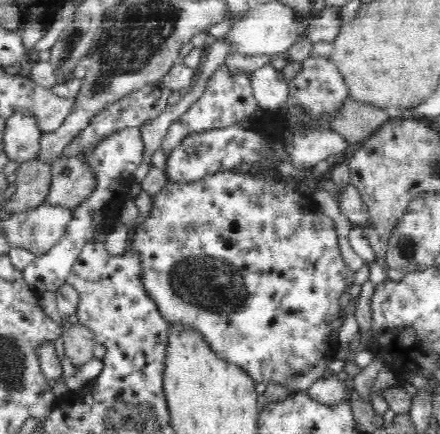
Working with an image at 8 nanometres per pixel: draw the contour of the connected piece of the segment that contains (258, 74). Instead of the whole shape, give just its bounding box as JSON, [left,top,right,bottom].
[249,64,288,114]

